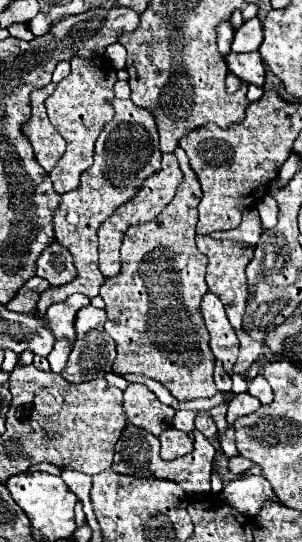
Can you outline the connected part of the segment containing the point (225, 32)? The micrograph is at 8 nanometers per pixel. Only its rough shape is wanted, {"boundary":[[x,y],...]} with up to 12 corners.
{"boundary":[[229,18],[219,22],[217,44],[219,52],[231,50],[235,28]]}

